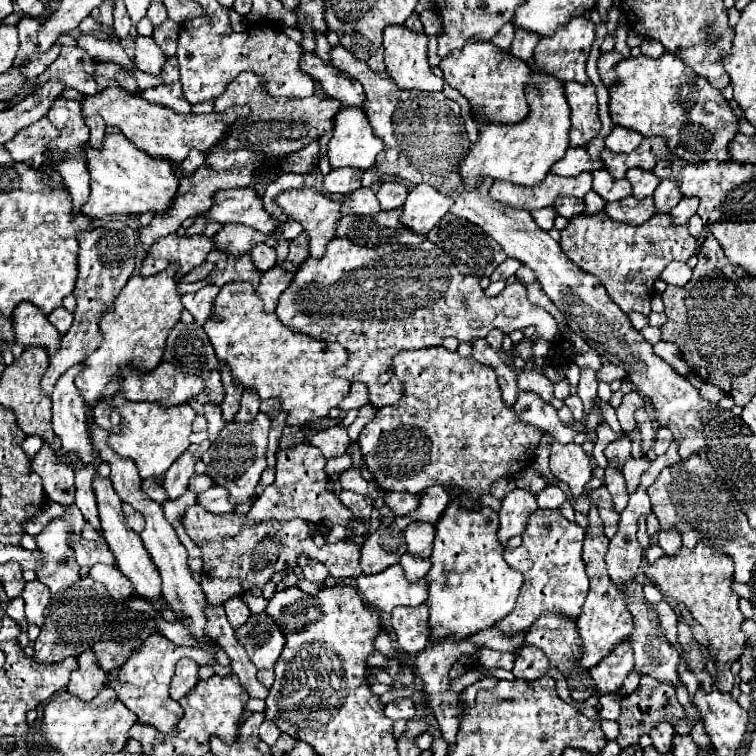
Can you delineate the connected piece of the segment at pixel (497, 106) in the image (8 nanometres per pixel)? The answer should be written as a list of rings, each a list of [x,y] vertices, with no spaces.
[[[471,39],[463,51],[443,57],[439,67],[445,73],[445,83],[457,89],[469,101],[475,121],[513,125],[527,117],[529,105],[525,97],[525,83],[531,75],[531,69],[525,61],[513,59],[509,53],[501,53],[491,43]]]

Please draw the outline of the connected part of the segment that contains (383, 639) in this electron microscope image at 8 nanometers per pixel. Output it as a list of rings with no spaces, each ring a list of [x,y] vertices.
[[[385,631],[375,639],[375,649],[381,651],[385,657],[391,657],[391,659],[399,657],[399,649],[395,647],[395,641]]]

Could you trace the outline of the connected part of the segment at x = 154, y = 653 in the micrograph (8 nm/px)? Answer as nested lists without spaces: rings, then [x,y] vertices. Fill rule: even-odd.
[[[153,633],[143,643],[143,647],[139,651],[131,653],[127,663],[119,669],[119,679],[111,683],[111,687],[117,693],[117,697],[121,699],[121,703],[127,705],[133,713],[137,713],[139,723],[147,723],[147,725],[151,725],[163,733],[175,731],[179,719],[183,717],[183,709],[177,701],[173,701],[169,697],[169,685],[171,685],[171,679],[175,675],[175,665],[181,657],[193,659],[197,665],[211,665],[217,675],[229,675],[231,673],[231,669],[221,667],[209,653],[205,653],[201,649],[191,649],[191,647],[177,647],[167,637]]]

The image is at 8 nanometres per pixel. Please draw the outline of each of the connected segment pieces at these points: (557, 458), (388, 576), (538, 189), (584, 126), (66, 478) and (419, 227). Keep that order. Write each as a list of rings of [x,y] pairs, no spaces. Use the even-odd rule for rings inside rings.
[[[549,439],[551,445],[551,473],[569,485],[573,497],[579,497],[583,493],[585,483],[593,477],[593,469],[589,463],[587,453],[581,445],[575,443],[559,443],[555,439]]]
[[[399,565],[375,575],[357,577],[357,589],[367,605],[385,613],[391,613],[399,605],[415,607],[427,599],[427,581],[409,581]]]
[[[549,173],[543,183],[535,187],[521,187],[513,183],[503,183],[495,181],[491,187],[491,197],[517,207],[517,209],[541,209],[545,205],[553,205],[553,201],[561,195],[571,195],[571,197],[585,197],[585,193],[591,189],[591,173],[581,173],[577,177],[561,177],[555,173]]]
[[[591,81],[565,83],[565,95],[571,107],[571,145],[579,147],[597,137],[601,121],[597,115],[597,91]]]
[[[43,443],[41,451],[31,461],[31,469],[43,479],[45,493],[51,501],[57,501],[61,505],[73,503],[75,471],[73,467],[59,463],[59,459],[55,459],[55,451],[47,443]]]
[[[415,185],[403,205],[401,223],[411,227],[415,233],[429,233],[431,227],[435,227],[441,217],[451,209],[451,205],[453,199],[445,193],[439,193],[431,185]]]

